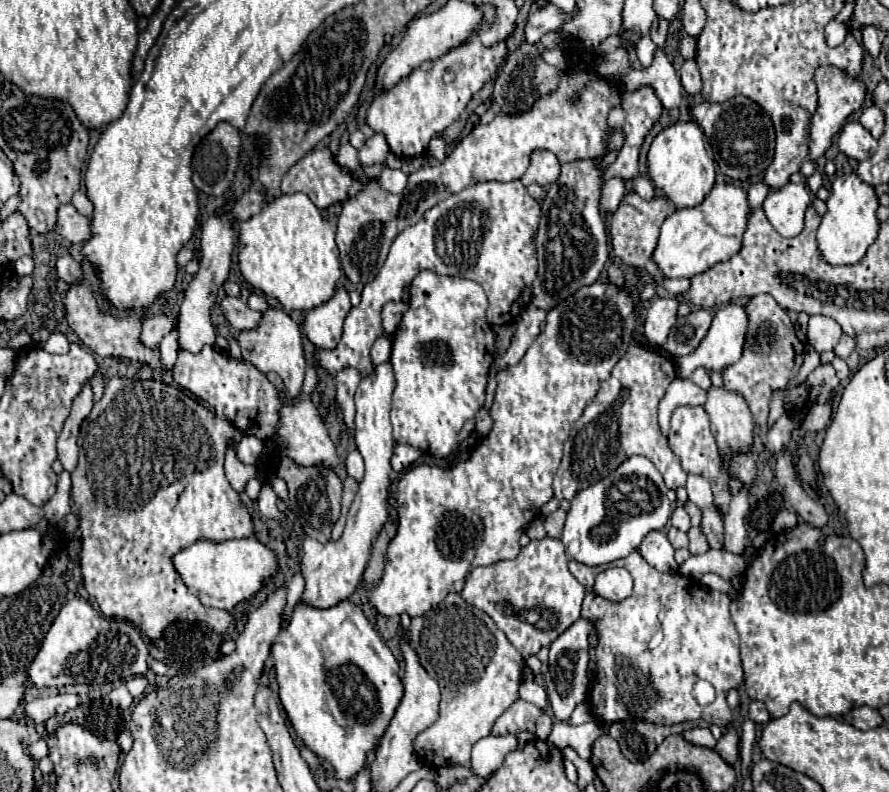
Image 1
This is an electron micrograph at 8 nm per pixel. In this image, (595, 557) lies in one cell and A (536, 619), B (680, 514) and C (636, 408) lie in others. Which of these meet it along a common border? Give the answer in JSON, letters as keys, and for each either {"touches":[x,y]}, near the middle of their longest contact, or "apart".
{"A":{"touches":[565,549]},"B":{"touches":[671,513]},"C":{"touches":[623,462]}}

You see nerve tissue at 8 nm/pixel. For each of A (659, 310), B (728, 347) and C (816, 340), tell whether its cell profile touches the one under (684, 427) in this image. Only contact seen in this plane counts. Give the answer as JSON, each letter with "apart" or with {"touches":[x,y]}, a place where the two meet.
{"A":"apart","B":"apart","C":"apart"}

